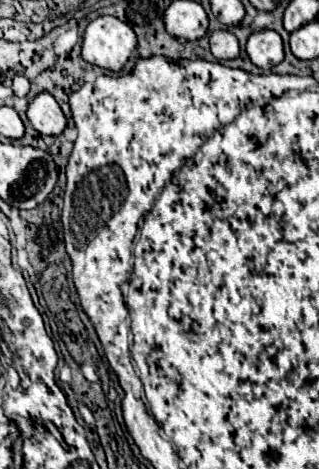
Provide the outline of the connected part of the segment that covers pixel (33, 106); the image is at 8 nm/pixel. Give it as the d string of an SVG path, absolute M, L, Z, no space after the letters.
M42 91L38 93L30 105L28 105L28 111L26 111L30 123L34 125L34 129L42 135L58 135L64 131L66 127L66 117L60 109L60 105L56 103L56 99Z

